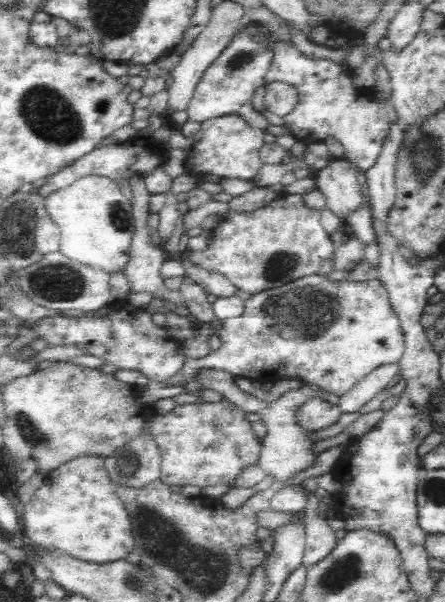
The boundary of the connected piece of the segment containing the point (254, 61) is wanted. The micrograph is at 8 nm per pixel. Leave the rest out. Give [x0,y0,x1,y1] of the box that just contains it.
[186,23,273,130]

